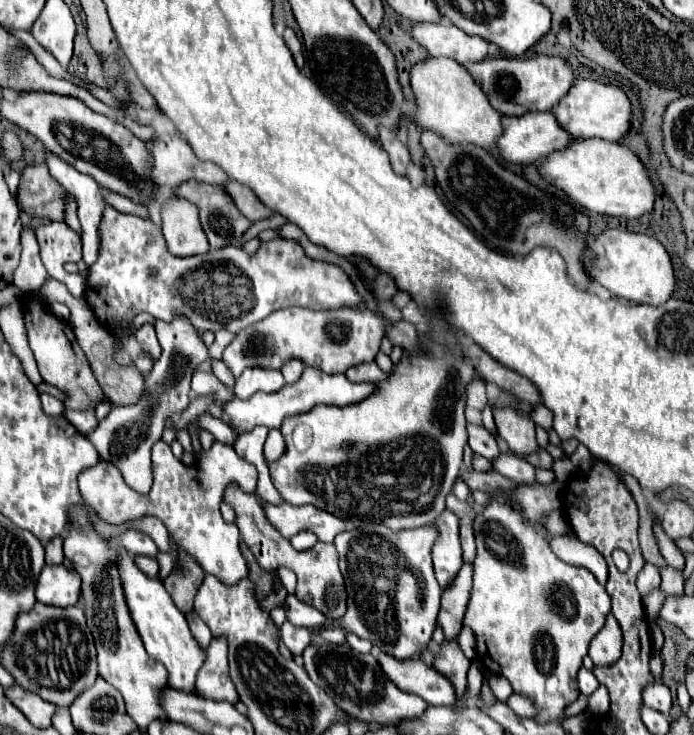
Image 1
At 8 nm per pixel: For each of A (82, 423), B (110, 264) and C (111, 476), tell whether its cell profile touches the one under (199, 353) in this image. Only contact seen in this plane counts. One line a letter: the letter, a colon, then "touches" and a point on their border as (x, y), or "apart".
A: touches (94, 428)
B: touches (184, 319)
C: touches (123, 476)

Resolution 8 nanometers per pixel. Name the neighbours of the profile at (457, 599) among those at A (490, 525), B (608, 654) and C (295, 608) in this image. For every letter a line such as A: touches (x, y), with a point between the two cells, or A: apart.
A: touches (470, 594)
B: apart
C: touches (439, 606)

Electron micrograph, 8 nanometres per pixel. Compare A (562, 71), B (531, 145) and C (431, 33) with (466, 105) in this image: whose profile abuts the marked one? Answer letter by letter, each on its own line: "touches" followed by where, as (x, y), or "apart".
A: touches (482, 92)
B: touches (501, 131)
C: touches (449, 58)

